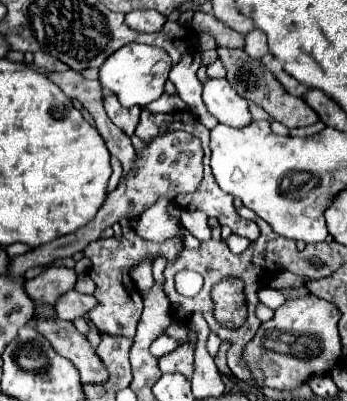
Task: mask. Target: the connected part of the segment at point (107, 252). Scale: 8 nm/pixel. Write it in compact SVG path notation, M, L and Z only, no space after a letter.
M125 228L123 230L123 238L121 240L97 240L97 242L91 242L83 252L85 256L91 258L91 270L89 270L89 276L91 280L95 282L95 298L97 298L97 306L89 312L89 318L91 322L105 334L111 334L111 336L125 336L125 338L133 338L135 334L135 328L137 328L137 322L141 318L141 312L143 312L143 298L141 294L137 294L137 288L133 284L133 278L131 278L131 270L135 266L139 266L143 260L149 260L149 262L155 262L157 256L165 258L167 264L173 262L177 258L177 254L183 250L183 238L181 236L175 236L175 238L169 238L165 242L147 242L143 238L139 238L131 228Z

